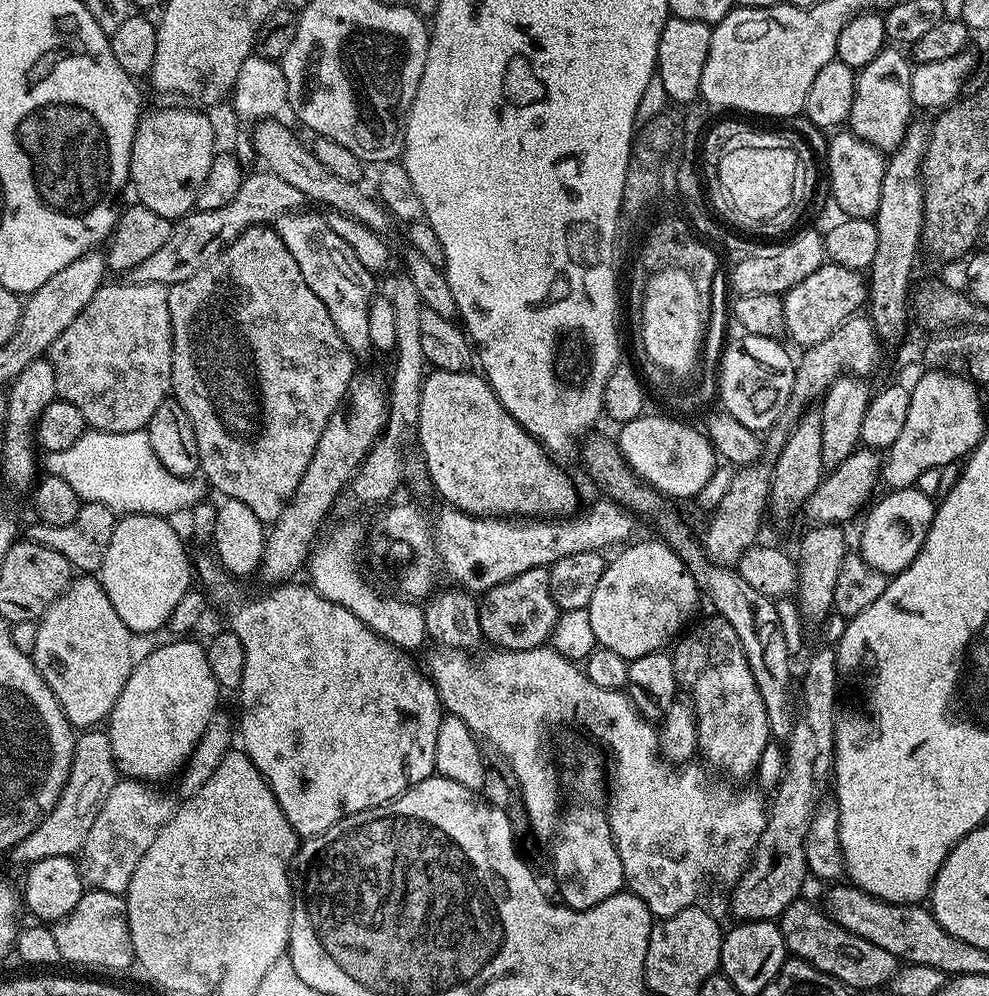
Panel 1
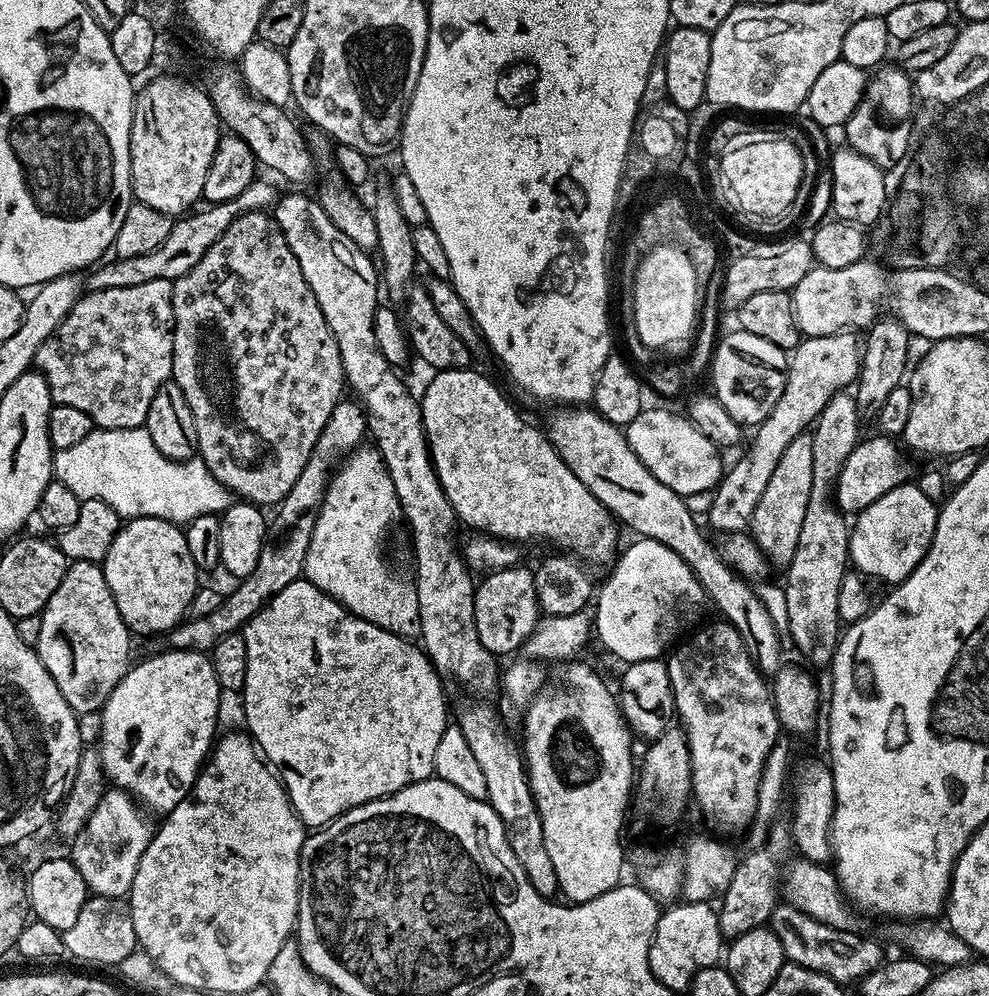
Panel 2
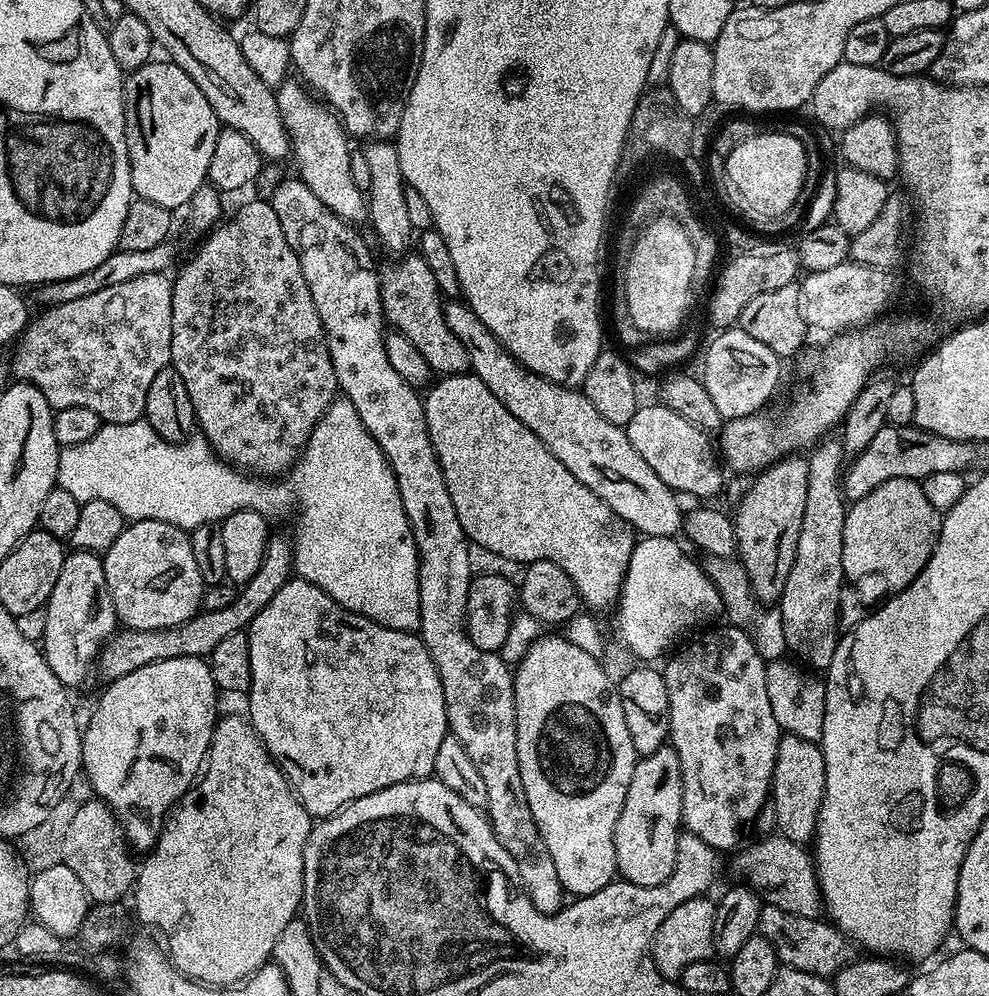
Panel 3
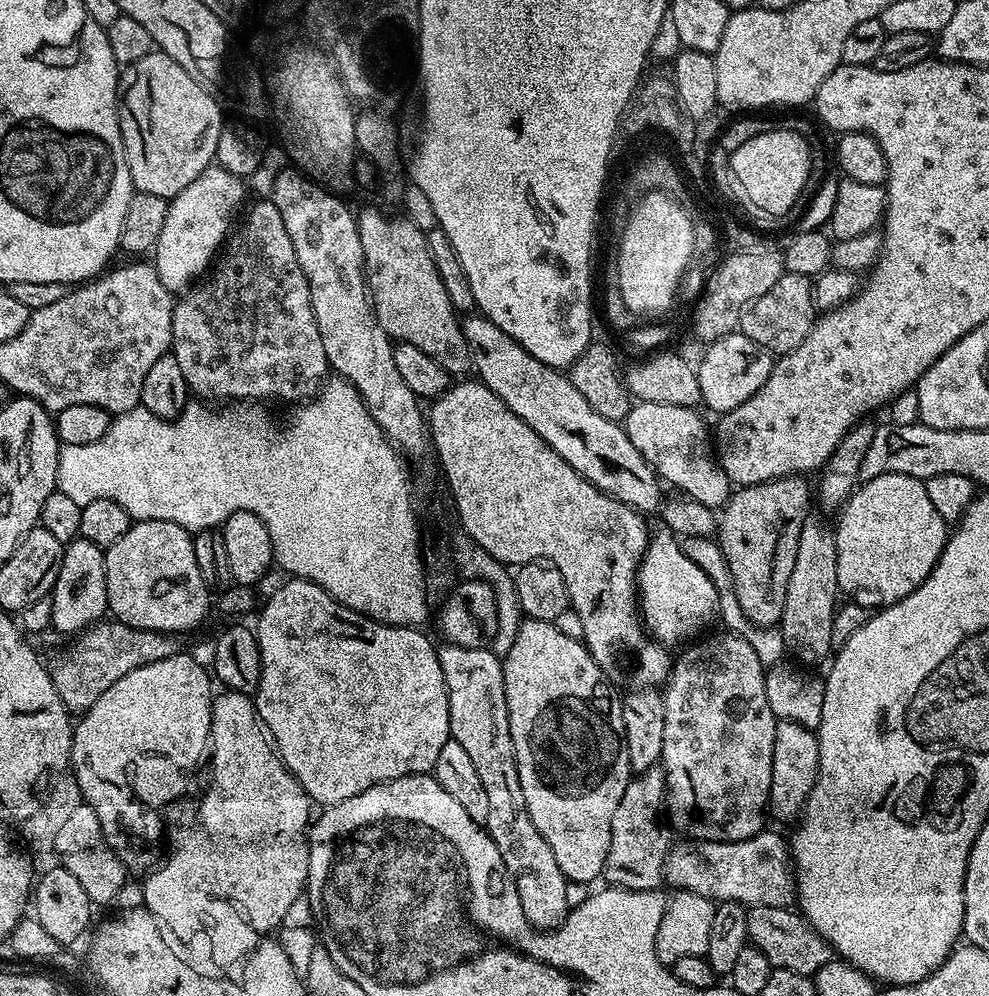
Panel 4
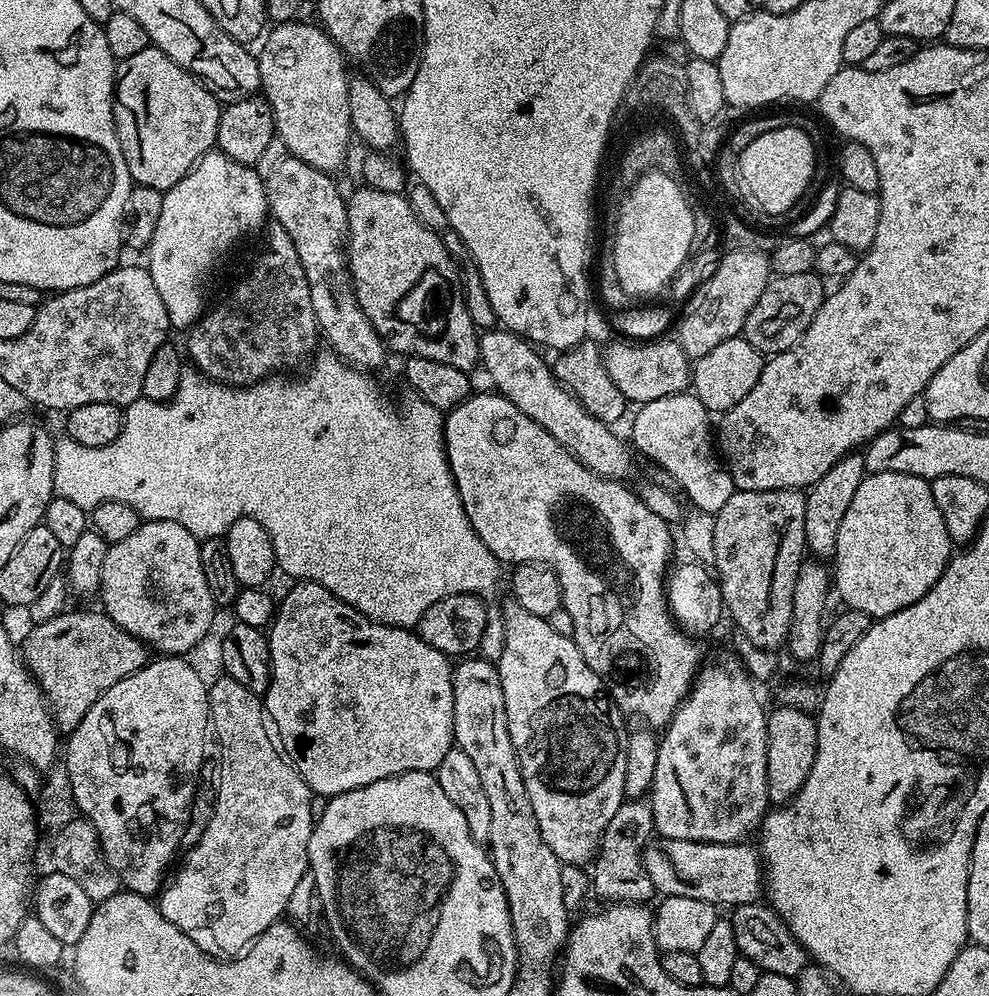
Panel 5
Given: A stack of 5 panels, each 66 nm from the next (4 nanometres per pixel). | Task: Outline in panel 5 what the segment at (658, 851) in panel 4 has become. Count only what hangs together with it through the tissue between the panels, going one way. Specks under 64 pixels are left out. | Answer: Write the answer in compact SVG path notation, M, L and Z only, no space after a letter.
M628 798L618 806L618 814L610 818L610 826L606 826L594 857L596 869L592 872L592 888L604 902L647 905L648 899L657 895L656 887L650 882L644 869L644 850L655 832L652 806L647 799Z

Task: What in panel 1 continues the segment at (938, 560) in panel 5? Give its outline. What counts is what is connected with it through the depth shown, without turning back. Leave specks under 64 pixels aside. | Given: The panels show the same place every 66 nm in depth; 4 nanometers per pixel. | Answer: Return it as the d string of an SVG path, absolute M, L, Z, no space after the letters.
M914 486L896 488L886 494L882 500L877 499L876 506L874 504L863 517L864 529L860 532L858 555L870 562L874 570L891 578L906 570L906 566L918 558L918 550L922 550L922 542L926 542L926 534L934 522L936 504L933 497L922 494L922 490Z

